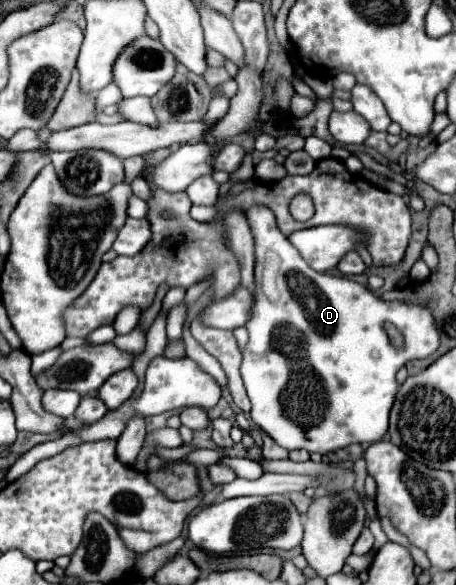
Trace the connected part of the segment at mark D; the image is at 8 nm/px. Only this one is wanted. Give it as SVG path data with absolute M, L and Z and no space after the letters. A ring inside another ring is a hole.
M255 204L251 208L245 210L253 240L255 240L255 304L253 304L253 312L251 318L247 320L245 328L249 332L249 342L243 350L243 364L241 364L241 374L243 374L243 382L247 388L247 396L253 404L251 408L251 420L253 424L257 424L261 430L265 430L279 446L287 448L287 450L295 450L295 448L305 448L307 452L319 452L319 454L327 454L333 452L337 448L345 448L349 444L363 444L363 442L377 442L385 436L387 428L389 428L389 410L395 402L395 394L397 394L397 382L395 382L395 374L401 366L405 366L411 360L419 360L419 358L427 358L431 356L437 348L439 348L439 330L435 326L435 316L431 312L431 308L421 306L421 304L411 304L411 302L403 302L403 300L393 300L393 302L383 302L379 300L375 294L371 294L371 290L367 290L365 286L347 280L343 276L331 276L327 272L313 272L313 268L307 266L307 262L297 254L297 250L289 244L289 240L285 238L285 234L281 234L281 230L277 230L277 222L273 212L267 206ZM391 322L401 334L403 334L403 346L393 346L389 336L383 330L383 324ZM343 340L353 340L353 352L349 356L349 366L347 366L347 374L349 374L349 406L343 406Z

